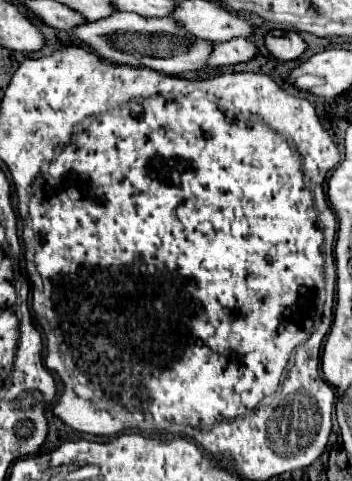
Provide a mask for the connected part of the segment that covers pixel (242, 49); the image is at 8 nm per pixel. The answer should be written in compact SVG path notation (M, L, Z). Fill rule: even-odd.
M234 38L228 42L214 42L208 56L208 66L226 66L238 64L254 58L258 54L256 46L246 38Z

